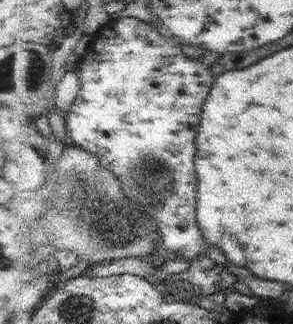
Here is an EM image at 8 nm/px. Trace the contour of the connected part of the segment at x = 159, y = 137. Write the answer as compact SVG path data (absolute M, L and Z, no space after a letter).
M119 18L104 25L97 33L92 35L90 48L83 55L80 61L80 79L82 79L82 92L80 97L74 102L72 109L65 113L60 119L61 125L66 137L70 143L80 146L81 149L90 151L102 160L102 165L110 171L114 171L118 175L123 186L125 195L130 197L132 201L136 201L140 208L146 213L150 213L158 223L160 223L160 233L162 233L162 241L156 252L156 257L165 263L170 261L185 260L192 264L202 253L204 253L204 235L202 229L198 225L198 171L196 171L196 155L198 155L197 138L200 133L200 125L202 125L202 113L204 113L204 104L212 92L214 81L217 81L216 75L212 73L212 69L208 67L208 63L204 63L204 59L188 57L182 51L182 45L174 45L170 41L170 35L162 33L154 29L150 22L138 19Z

